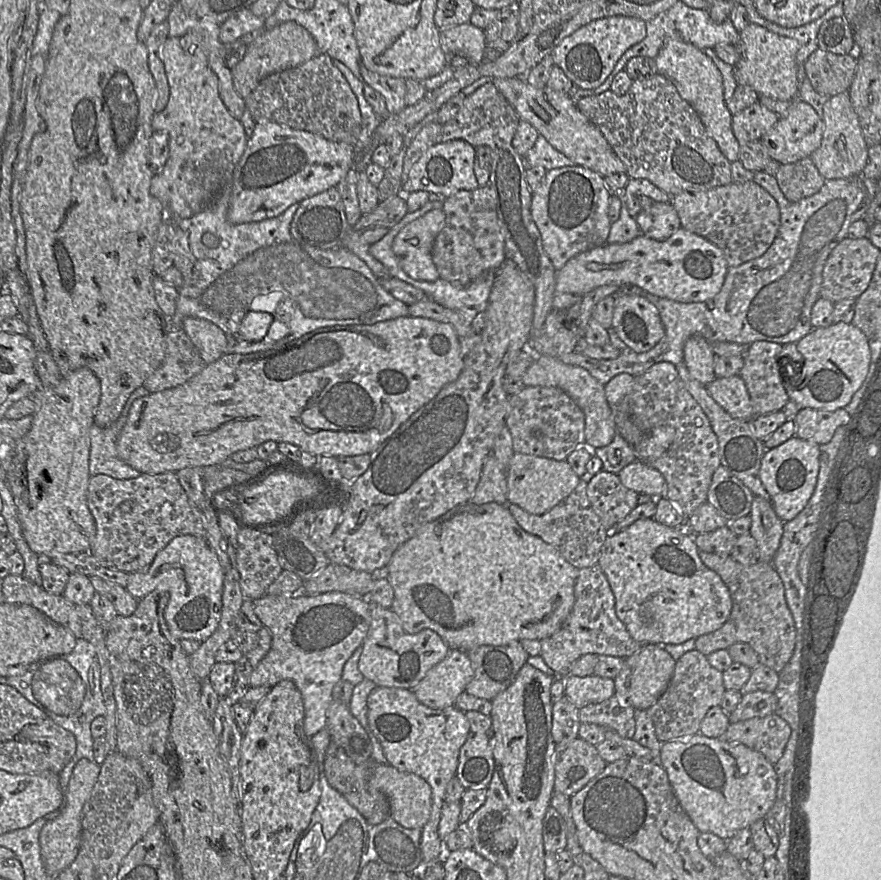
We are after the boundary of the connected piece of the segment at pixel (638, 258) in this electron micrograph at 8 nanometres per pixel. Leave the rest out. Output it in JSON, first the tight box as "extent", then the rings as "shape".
{"extent":[555,227,728,303],"shape":[[[682,227],[668,239],[658,241],[640,235],[630,242],[606,243],[580,253],[570,260],[555,275],[555,291],[583,297],[603,285],[634,285],[648,294],[680,303],[704,302],[713,299],[721,290],[728,266],[723,252],[705,238]]]}

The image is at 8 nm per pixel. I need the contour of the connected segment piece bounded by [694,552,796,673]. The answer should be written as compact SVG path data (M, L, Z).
M700 552L700 559L705 566L717 573L727 586L732 608L728 619L719 629L694 639L694 650L707 656L718 650L727 650L735 643L745 643L757 653L761 665L771 668L777 673L781 672L793 654L796 645L796 627L786 603L783 583L772 563L757 561L751 565L743 565L730 555L709 552Z

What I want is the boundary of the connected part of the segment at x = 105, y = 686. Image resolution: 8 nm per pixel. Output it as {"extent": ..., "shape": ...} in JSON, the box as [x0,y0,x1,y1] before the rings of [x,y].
{"extent":[2,573,116,751],"shape":[[[11,573],[7,575],[3,579],[2,591],[4,603],[31,605],[43,612],[53,621],[71,630],[77,639],[84,639],[95,647],[97,660],[101,668],[101,689],[105,697],[104,701],[106,705],[106,713],[104,715],[106,720],[105,738],[110,745],[110,751],[116,751],[116,702],[113,696],[112,678],[108,663],[108,651],[105,645],[105,630],[98,624],[90,606],[75,604],[68,601],[62,595],[49,593],[41,586],[24,578],[23,575],[13,575]]]}

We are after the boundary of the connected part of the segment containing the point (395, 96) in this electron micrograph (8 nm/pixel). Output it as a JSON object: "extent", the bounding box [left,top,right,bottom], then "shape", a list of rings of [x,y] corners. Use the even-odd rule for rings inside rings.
{"extent":[359,67,408,114],"shape":[[[364,67],[360,69],[359,79],[383,96],[391,114],[399,113],[408,106],[406,79],[383,76]]]}

